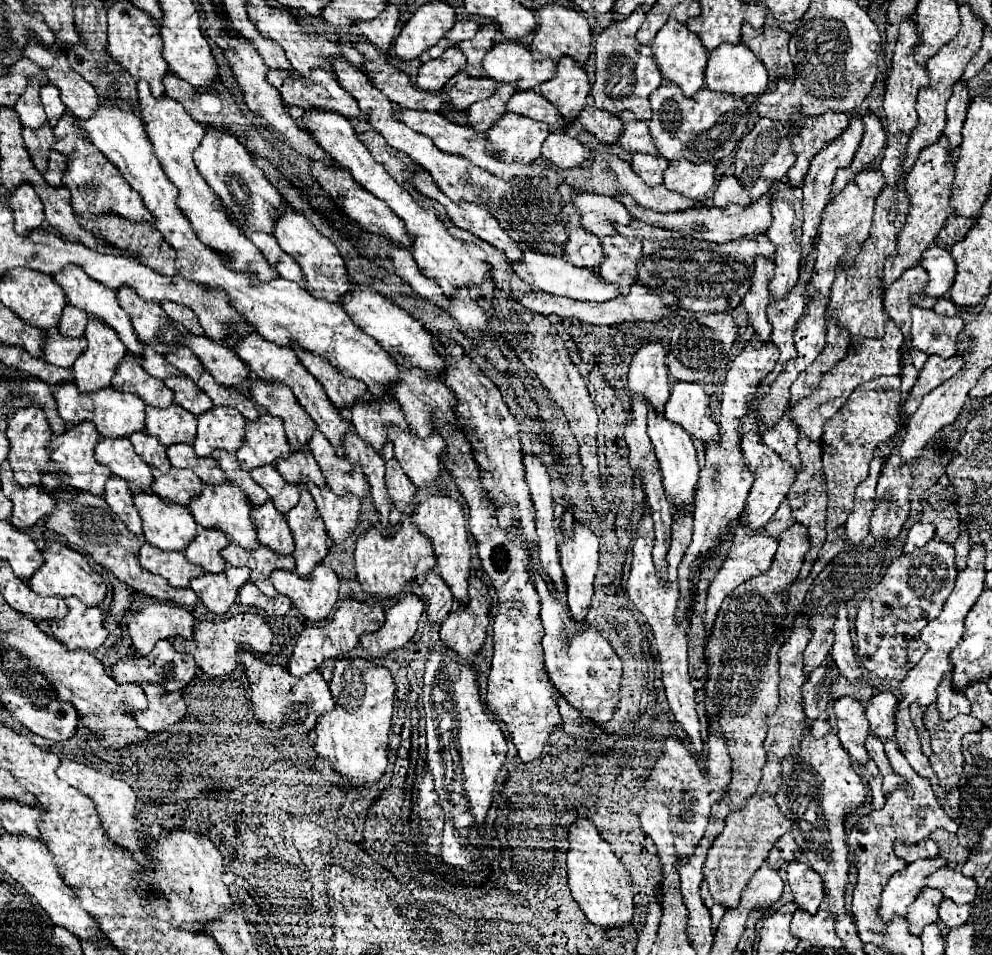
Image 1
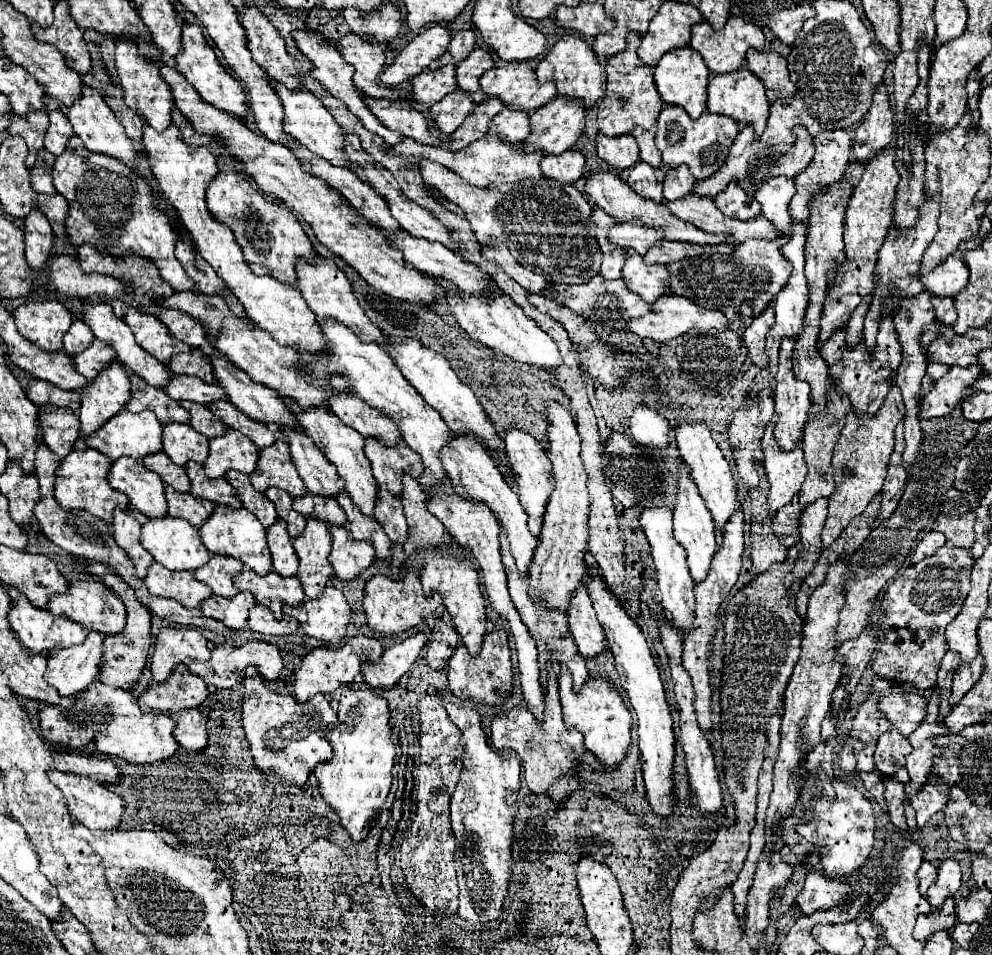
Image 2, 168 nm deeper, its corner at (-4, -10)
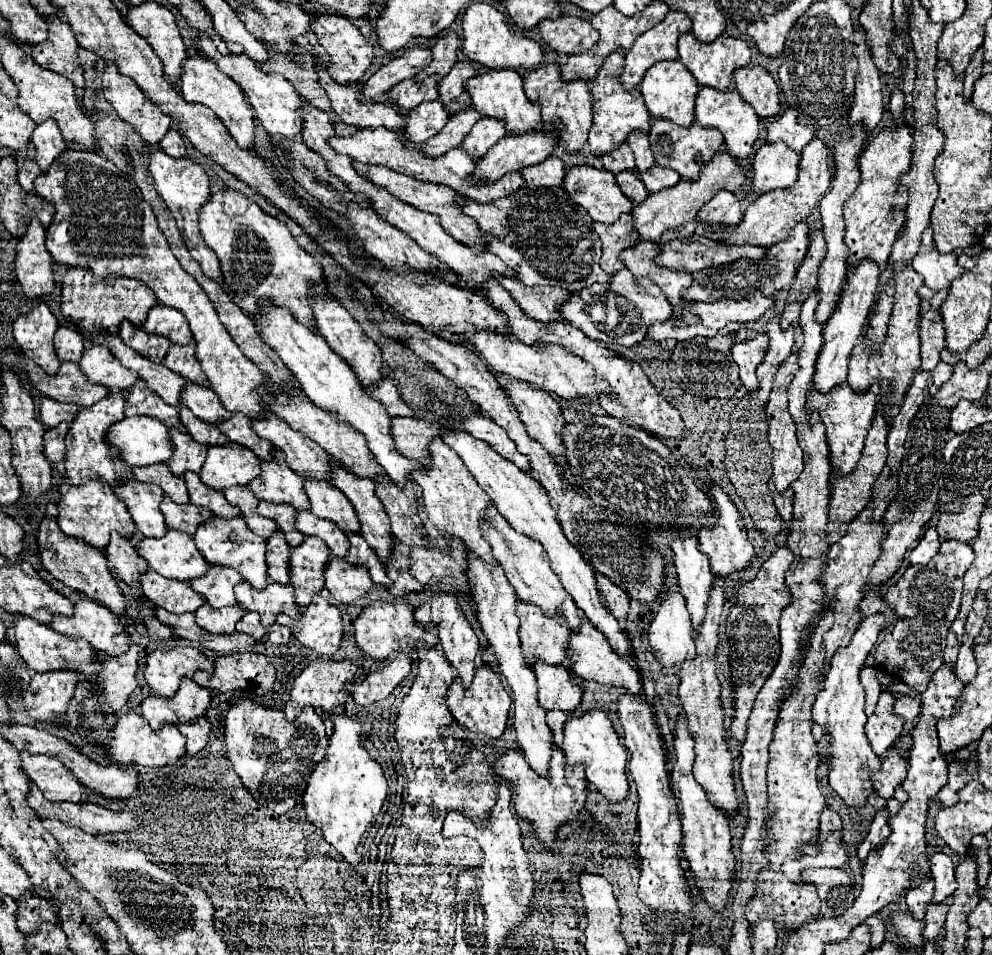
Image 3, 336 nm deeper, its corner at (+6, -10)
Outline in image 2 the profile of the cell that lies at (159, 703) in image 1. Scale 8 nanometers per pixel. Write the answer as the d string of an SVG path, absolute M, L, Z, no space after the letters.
M185 709L169 713L169 717L177 723L173 737L183 749L199 751L207 745L207 727L203 723L203 717L197 709Z

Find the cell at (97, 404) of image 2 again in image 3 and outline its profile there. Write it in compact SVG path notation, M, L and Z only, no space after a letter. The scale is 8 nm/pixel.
M111 393L109 397L101 399L93 407L85 407L79 411L77 419L71 423L71 431L67 435L67 453L65 453L65 473L69 483L83 485L89 479L103 479L111 487L117 483L127 483L133 479L133 471L121 459L119 451L107 443L107 431L113 423L123 419L123 395Z

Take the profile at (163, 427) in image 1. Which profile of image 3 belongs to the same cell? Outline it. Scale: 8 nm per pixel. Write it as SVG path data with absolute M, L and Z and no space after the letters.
M171 429L171 439L175 445L175 453L173 453L173 459L167 461L167 465L173 471L173 475L183 477L185 471L199 473L209 447L199 445L197 441L193 441L189 433L181 433L179 429Z

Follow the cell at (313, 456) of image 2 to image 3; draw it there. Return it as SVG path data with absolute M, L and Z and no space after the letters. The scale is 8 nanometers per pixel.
M305 479L305 491L311 501L311 513L333 521L345 533L361 533L361 523L351 501L331 483L313 483Z

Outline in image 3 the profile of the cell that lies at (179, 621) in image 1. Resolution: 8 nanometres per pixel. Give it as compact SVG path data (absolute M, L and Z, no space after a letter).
M177 647L171 651L153 651L147 657L145 679L149 687L161 697L173 697L183 677L191 677L197 671L213 671L213 663L193 647Z

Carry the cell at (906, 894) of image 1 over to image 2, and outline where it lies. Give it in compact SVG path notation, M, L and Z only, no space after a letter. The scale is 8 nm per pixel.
M945 859L939 867L937 881L929 887L929 903L933 909L941 909L943 901L957 893L961 887L961 869L955 859Z

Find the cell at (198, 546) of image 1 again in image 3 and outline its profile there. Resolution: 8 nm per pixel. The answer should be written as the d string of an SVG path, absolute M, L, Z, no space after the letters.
M209 567L207 575L201 579L193 579L191 587L199 595L203 595L211 607L225 607L237 605L233 587L241 581L243 577L239 575L239 571L233 571L229 567Z

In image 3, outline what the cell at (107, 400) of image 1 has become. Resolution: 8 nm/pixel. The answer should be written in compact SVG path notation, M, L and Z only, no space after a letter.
M125 417L111 425L107 439L109 445L121 451L121 457L129 467L167 463L173 455L169 429L153 417Z

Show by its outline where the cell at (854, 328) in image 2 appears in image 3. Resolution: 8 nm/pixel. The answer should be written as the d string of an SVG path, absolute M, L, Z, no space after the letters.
M861 259L853 271L847 273L849 283L841 295L841 301L835 309L835 313L829 317L829 323L823 327L823 347L819 351L817 363L815 363L815 375L813 375L813 391L827 393L837 383L843 383L847 379L847 363L851 357L851 351L855 343L861 339L861 333L865 329L867 315L871 313L875 293L877 293L877 281L879 281L879 267L871 259Z

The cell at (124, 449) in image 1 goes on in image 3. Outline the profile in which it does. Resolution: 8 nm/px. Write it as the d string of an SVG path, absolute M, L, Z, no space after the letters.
M131 481L129 485L115 487L115 495L127 505L127 511L145 537L163 537L167 533L165 517L159 509L163 491L157 485Z

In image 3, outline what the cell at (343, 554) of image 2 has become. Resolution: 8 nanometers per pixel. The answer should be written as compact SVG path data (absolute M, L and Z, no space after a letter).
M331 559L325 569L325 587L343 605L353 605L359 597L371 591L373 581L361 567L353 567L347 561Z

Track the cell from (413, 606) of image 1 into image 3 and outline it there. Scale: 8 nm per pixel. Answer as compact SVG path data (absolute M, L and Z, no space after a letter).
M399 655L391 663L387 663L381 671L369 673L365 681L347 685L347 691L355 699L359 707L373 705L377 701L387 699L397 685L401 685L411 673L411 659L407 655Z

